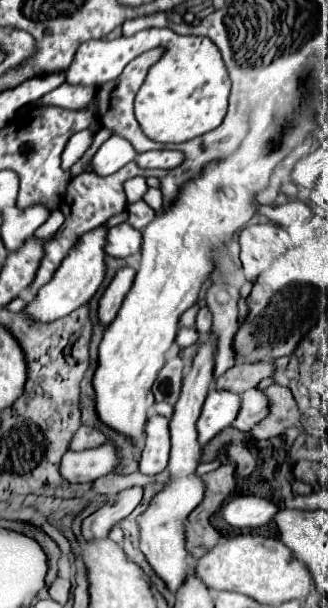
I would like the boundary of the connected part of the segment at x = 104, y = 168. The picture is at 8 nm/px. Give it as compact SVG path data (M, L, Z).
M113 135L97 149L97 153L85 165L85 171L97 173L101 177L113 175L115 171L119 171L123 165L127 165L135 157L137 157L137 151L125 137Z

